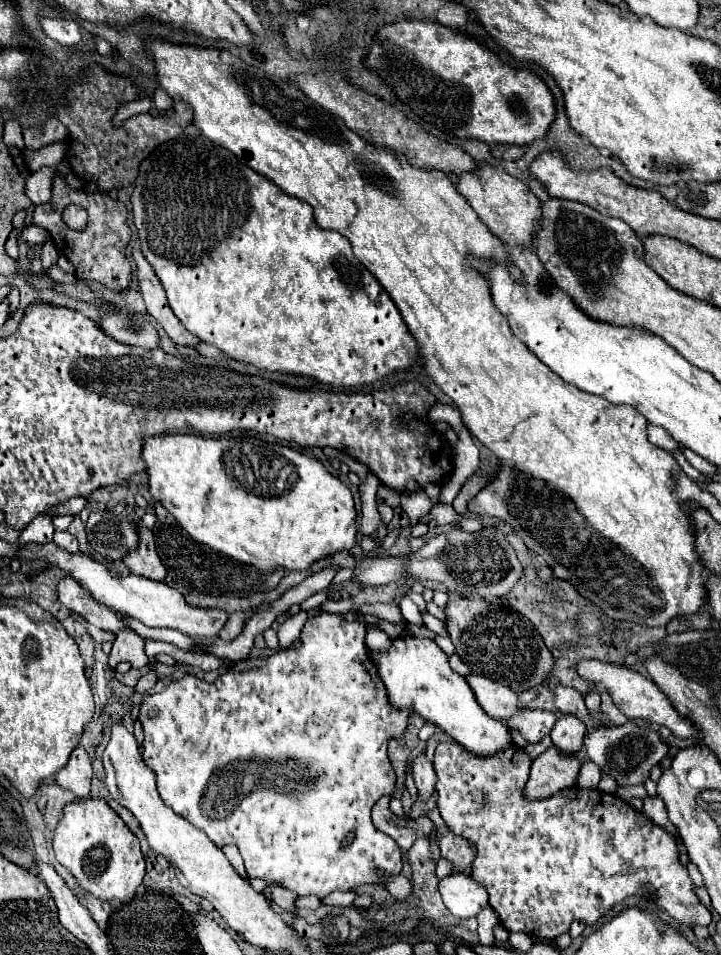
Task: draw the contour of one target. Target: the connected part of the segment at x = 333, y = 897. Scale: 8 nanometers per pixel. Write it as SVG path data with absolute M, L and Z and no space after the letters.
M331 892L327 898L323 898L323 904L333 904L333 906L351 906L353 900L357 898L355 892Z

